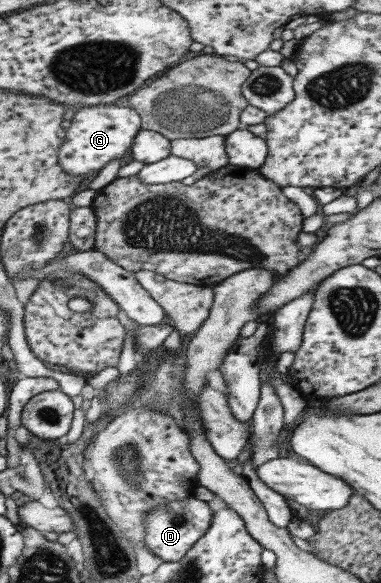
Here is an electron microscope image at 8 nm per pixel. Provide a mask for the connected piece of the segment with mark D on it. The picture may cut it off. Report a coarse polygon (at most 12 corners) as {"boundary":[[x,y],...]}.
{"boundary":[[168,500],[144,514],[144,543],[178,561],[212,521],[206,502]]}

